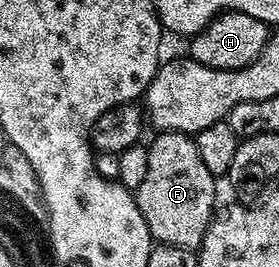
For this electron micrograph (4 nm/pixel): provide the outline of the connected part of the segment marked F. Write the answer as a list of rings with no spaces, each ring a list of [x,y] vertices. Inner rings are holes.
[[[158,132],[155,137],[154,141],[149,141],[148,171],[144,182],[140,182],[140,186],[134,192],[134,200],[140,206],[140,214],[144,214],[144,222],[148,222],[151,241],[196,250],[202,245],[210,221],[216,215],[216,207],[214,208],[216,178],[200,159],[200,150],[196,150],[193,135],[184,132]]]

